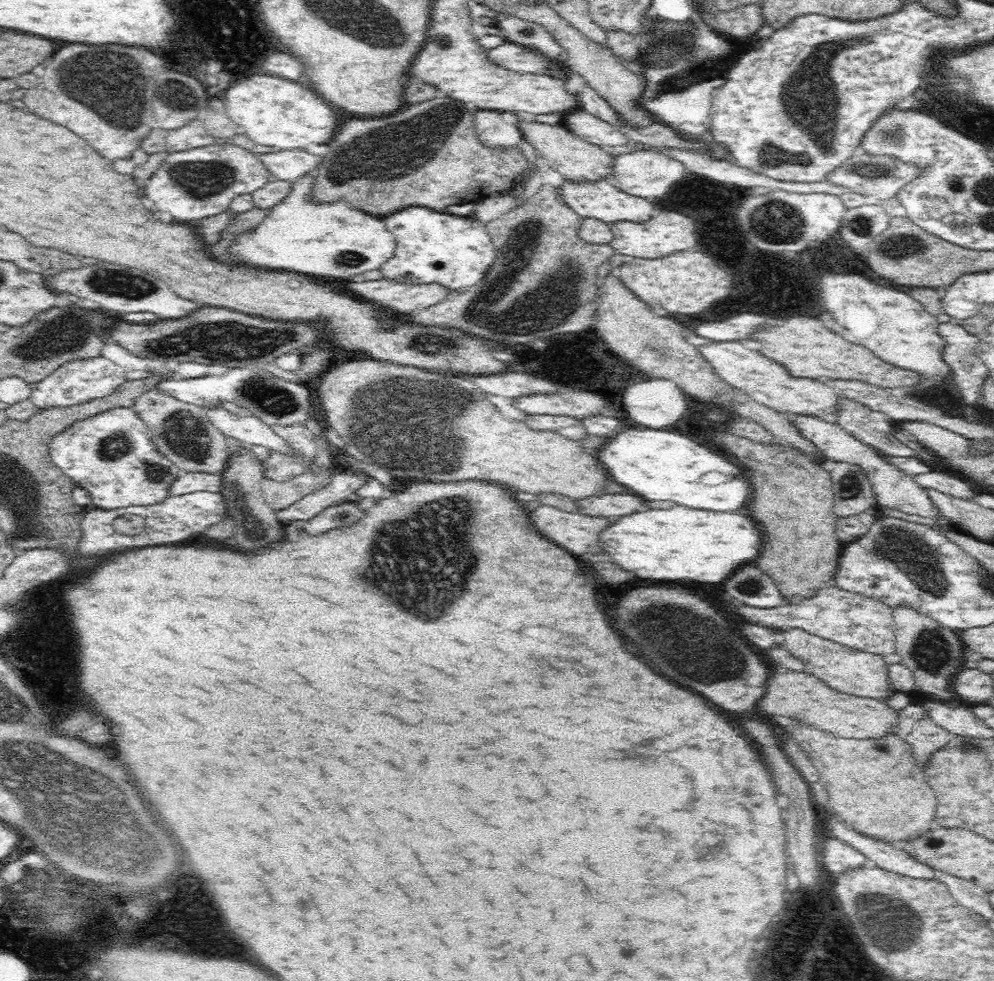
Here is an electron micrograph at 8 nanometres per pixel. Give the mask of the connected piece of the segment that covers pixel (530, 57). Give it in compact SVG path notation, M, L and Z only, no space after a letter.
M502 43L485 52L485 59L494 66L518 74L560 76L562 64L547 64L542 56L524 50L515 44Z

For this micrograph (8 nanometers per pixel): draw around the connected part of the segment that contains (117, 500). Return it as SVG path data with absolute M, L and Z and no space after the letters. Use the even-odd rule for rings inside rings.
M132 407L104 409L102 412L72 422L63 429L53 432L47 442L46 454L51 466L67 476L72 484L86 489L93 500L93 507L116 510L128 506L150 506L159 503L164 497L167 484L179 473L151 440L146 423L142 422Z

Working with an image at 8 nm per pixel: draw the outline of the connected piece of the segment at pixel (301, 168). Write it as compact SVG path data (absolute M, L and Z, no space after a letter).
M285 149L277 153L256 154L270 180L291 181L322 163L324 157L311 155L304 149Z

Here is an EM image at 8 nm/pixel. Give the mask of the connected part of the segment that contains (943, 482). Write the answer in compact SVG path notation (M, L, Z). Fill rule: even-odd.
M919 471L918 474L911 475L914 481L916 481L921 487L932 487L936 490L948 493L955 497L963 499L972 498L976 490L969 487L966 481L961 477L955 477L954 475L937 472L937 471Z

